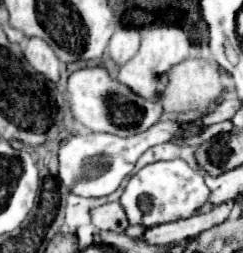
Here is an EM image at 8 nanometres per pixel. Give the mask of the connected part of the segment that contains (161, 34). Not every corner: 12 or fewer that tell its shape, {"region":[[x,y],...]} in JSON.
{"region":[[147,26],[139,52],[121,66],[123,82],[155,98],[159,76],[189,56],[175,26]]}

